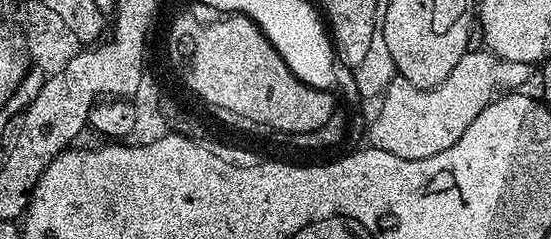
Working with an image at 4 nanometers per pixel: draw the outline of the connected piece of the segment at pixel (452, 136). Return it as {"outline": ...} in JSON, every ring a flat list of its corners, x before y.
{"outline":[[485,49,474,50,466,50,464,57,456,61,452,73,432,89,420,89,403,75,395,74,386,92,380,96,378,112,370,123,369,146,405,159,444,153,444,149,460,141,464,129,468,129,480,112,494,102,499,92,517,92,521,83,529,81,531,64,497,59]]}

